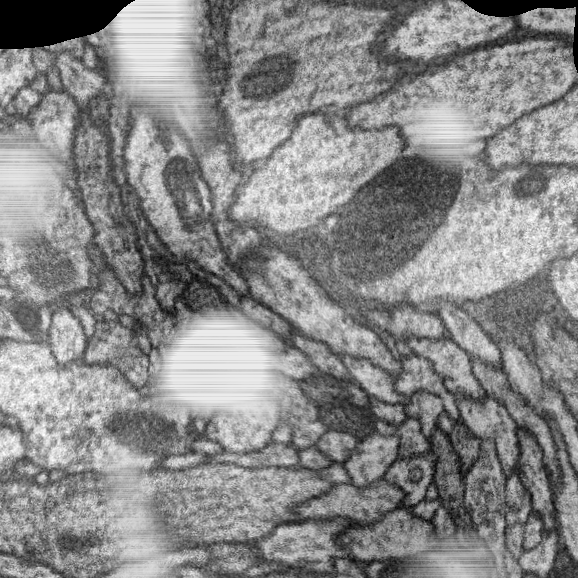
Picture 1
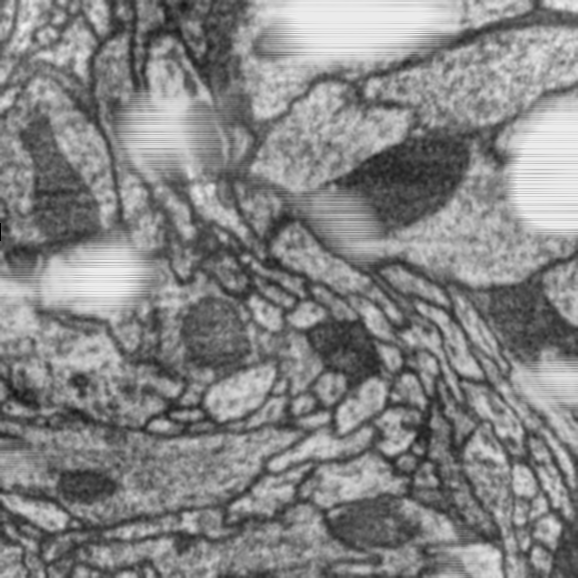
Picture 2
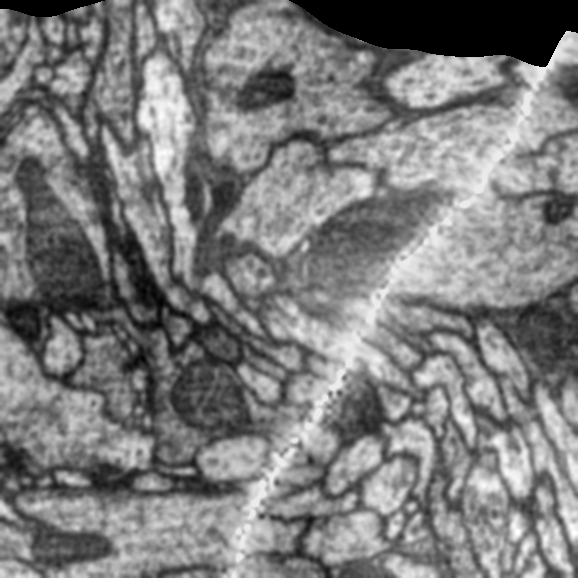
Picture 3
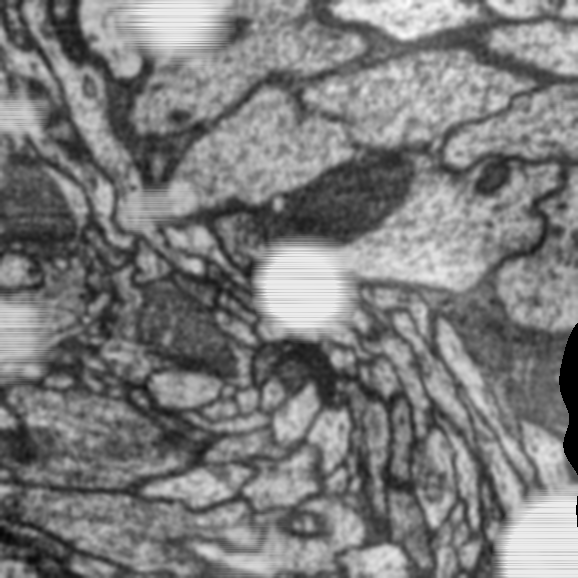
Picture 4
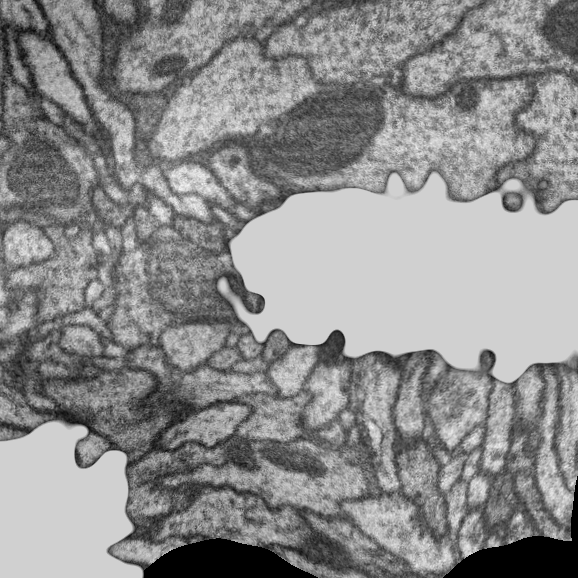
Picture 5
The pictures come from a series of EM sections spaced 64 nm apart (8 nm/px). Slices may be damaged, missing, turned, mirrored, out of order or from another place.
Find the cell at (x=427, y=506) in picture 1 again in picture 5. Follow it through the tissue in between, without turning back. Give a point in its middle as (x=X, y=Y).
(x=337, y=436)

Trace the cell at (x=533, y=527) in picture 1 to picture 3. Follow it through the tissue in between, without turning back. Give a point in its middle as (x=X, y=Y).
(x=527, y=548)

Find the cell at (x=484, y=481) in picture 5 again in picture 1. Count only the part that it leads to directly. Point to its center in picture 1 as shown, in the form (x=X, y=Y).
(x=540, y=560)

